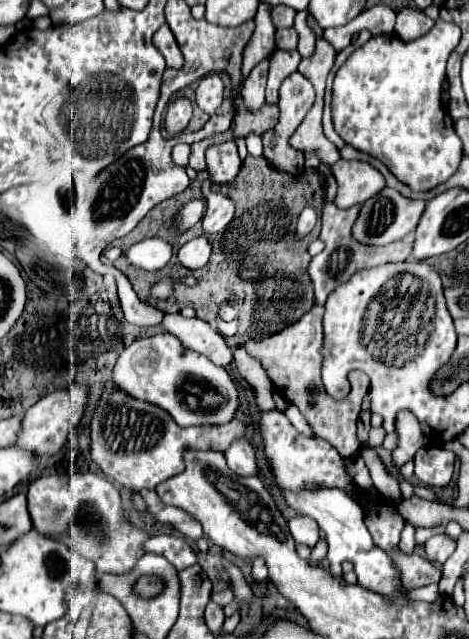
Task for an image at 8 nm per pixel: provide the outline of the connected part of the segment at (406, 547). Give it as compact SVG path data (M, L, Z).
M405 524L405 528L403 528L403 538L401 538L401 550L403 552L407 552L407 554L411 554L413 552L413 548L415 548L415 528L411 526L411 524Z

